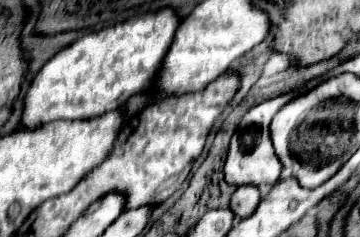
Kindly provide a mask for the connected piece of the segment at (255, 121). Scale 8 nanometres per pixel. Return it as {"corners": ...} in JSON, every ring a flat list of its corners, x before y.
{"corners":[[296,92,282,94,278,98,258,104,246,112,246,116,240,120,240,124,230,140,230,148,228,148,228,156,226,156,226,164,224,164,224,180,228,184,232,184,232,186,250,184,250,186,264,188,264,186,272,186,274,182,278,182,280,172,282,172,282,164,280,164,278,156,274,154,268,126,270,126,270,120,274,118,274,114,294,98,296,98]]}

